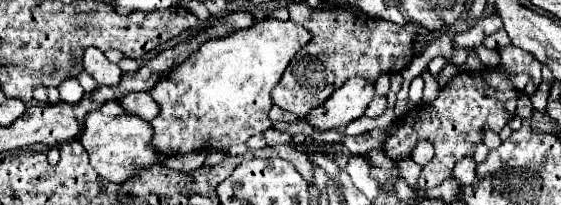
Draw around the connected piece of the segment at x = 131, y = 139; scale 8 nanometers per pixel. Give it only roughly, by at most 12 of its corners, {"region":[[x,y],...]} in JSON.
{"region":[[118,102],[86,114],[80,144],[118,184],[156,164],[150,124]]}

